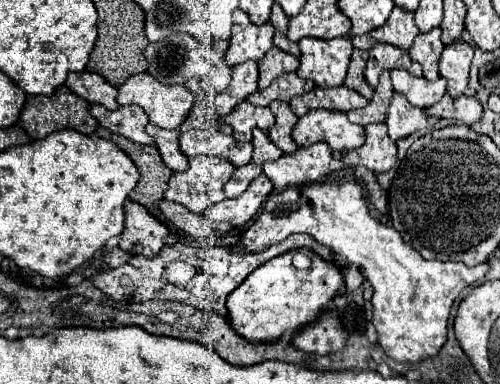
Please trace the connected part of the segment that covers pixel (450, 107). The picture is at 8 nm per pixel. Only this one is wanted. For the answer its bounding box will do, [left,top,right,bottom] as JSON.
[425,94,483,126]

